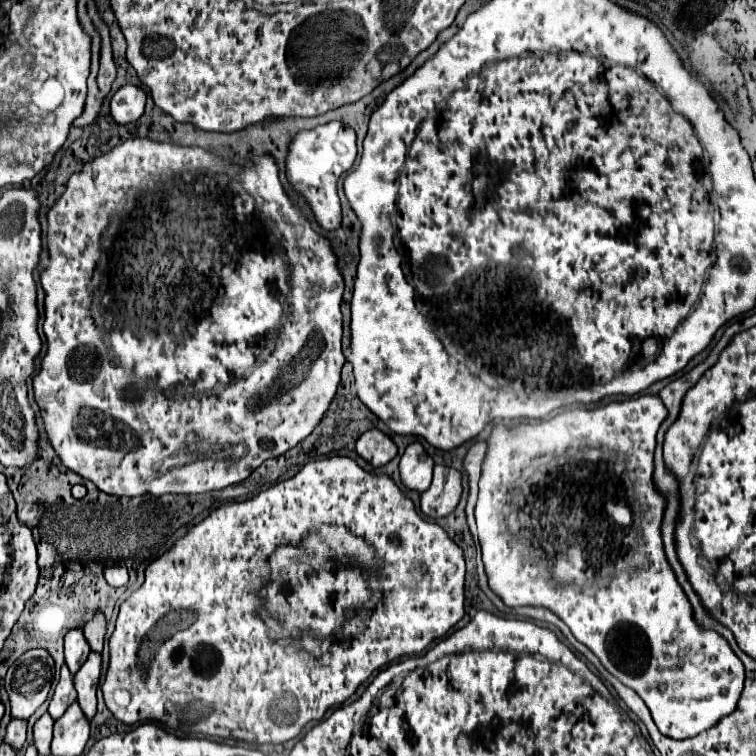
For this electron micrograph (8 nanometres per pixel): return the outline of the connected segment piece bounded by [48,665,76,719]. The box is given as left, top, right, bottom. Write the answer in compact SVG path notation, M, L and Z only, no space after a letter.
M64 665L62 667L62 673L60 673L60 681L56 685L56 691L54 691L54 697L48 705L48 713L52 715L52 719L58 719L64 715L66 707L70 703L76 701L76 689L74 689L74 677L72 673L68 671L68 667Z

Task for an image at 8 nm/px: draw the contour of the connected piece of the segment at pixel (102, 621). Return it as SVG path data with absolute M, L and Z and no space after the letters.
M96 611L94 617L84 625L84 635L88 639L88 645L92 651L102 653L104 635L106 635L106 617L102 611Z

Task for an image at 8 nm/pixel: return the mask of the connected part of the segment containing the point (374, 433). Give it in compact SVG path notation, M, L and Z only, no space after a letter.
M370 429L370 431L362 433L356 441L356 451L372 467L386 465L398 453L394 441L386 433L382 433L380 429Z

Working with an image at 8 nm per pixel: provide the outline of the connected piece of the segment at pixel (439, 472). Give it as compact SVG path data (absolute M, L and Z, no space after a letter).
M448 465L434 467L434 481L420 497L420 509L426 517L450 515L462 497L462 473Z

